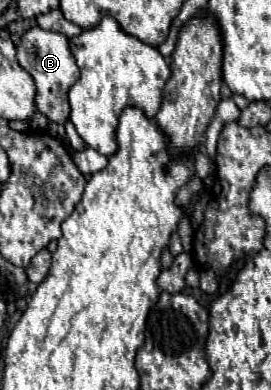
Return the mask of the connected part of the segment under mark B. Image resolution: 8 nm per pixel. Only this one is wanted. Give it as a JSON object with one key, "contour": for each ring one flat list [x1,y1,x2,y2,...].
{"contour":[[29,28,17,46,17,60,19,64,33,76,37,86,37,104,41,114,45,114,51,122,65,124,69,120,69,102,67,92,75,80,79,80,79,68,75,64,75,58,69,50,69,40,63,34,47,32,37,28]]}

